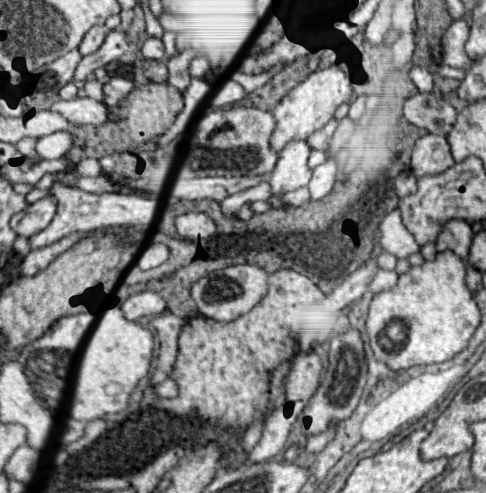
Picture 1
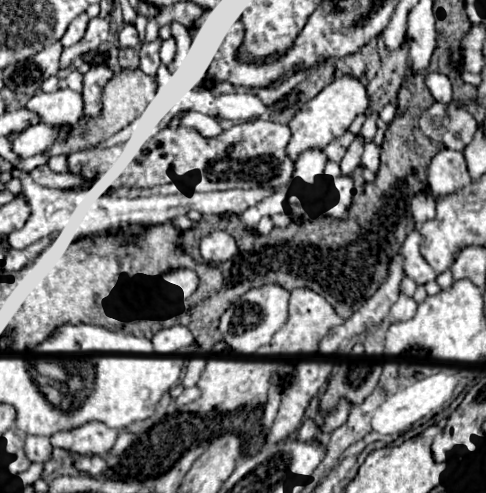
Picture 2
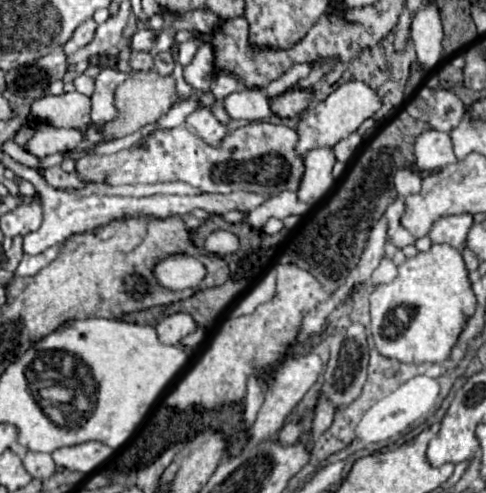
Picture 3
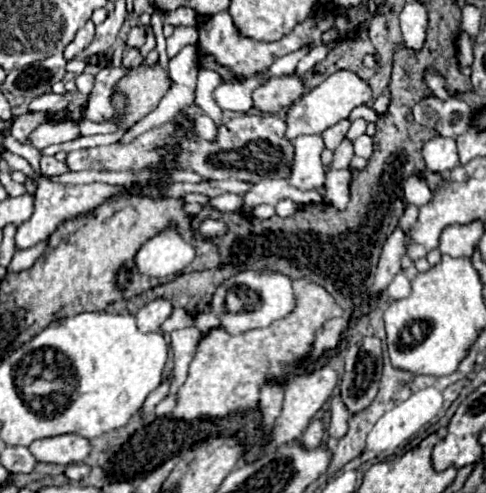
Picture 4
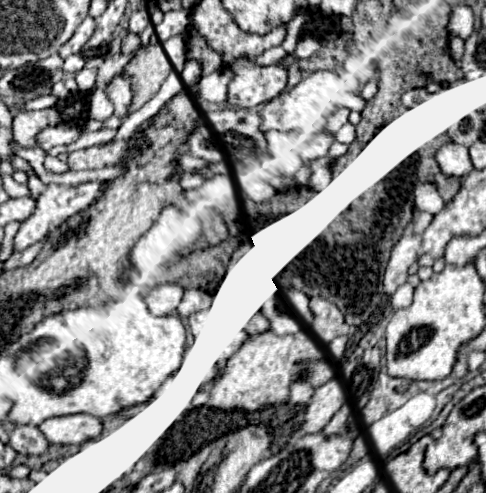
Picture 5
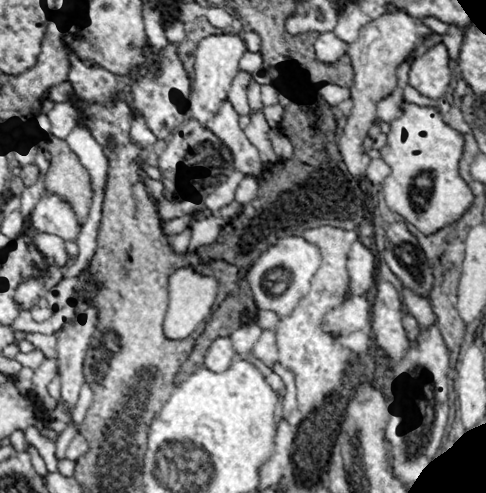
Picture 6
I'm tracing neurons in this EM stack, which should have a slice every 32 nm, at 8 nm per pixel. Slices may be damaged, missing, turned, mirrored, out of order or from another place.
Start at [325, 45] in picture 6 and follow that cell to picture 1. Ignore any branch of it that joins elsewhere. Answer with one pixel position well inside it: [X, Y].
[431, 155]

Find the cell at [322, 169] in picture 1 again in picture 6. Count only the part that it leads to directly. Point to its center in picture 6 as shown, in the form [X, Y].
[281, 144]

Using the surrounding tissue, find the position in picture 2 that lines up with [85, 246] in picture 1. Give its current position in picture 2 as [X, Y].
[77, 253]

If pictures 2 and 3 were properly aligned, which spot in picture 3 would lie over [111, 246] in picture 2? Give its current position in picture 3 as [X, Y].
[116, 242]

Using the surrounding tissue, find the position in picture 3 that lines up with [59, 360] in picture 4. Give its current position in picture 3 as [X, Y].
[73, 364]

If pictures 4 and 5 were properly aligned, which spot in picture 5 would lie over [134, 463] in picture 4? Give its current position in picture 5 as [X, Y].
[175, 451]

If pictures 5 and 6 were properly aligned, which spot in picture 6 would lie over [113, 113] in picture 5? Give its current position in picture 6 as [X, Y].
[62, 238]

